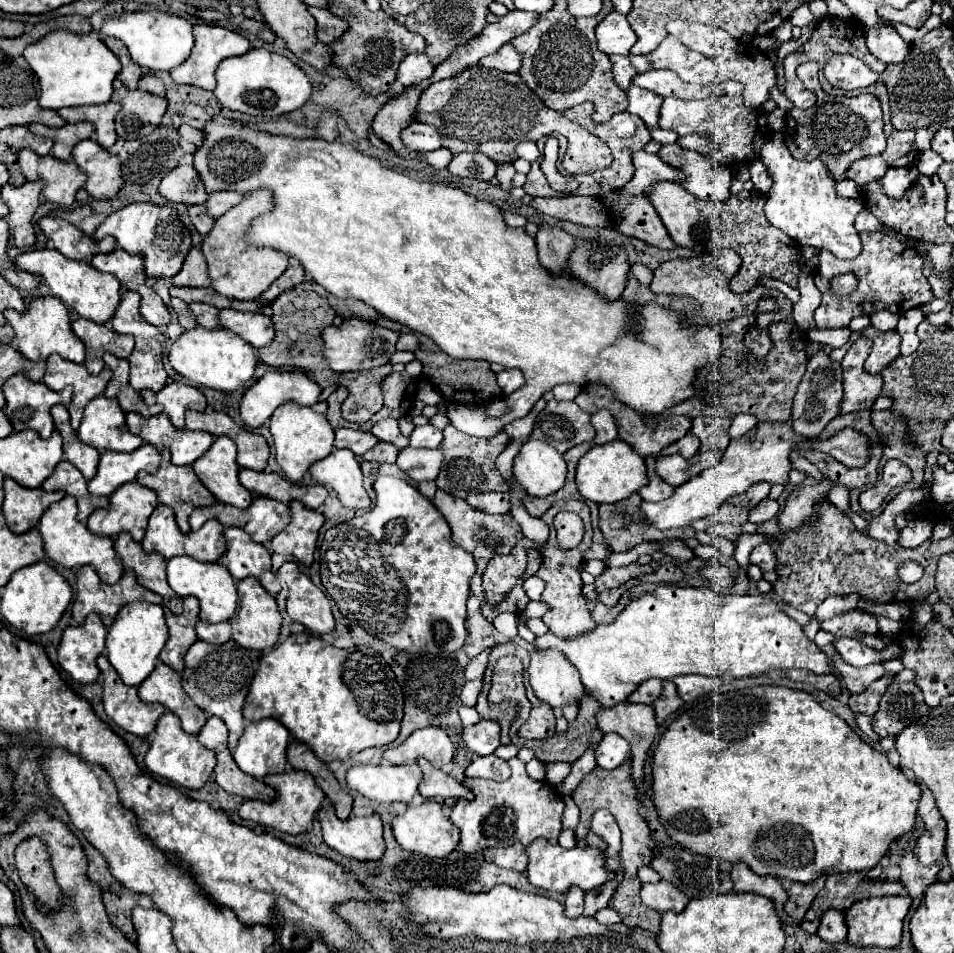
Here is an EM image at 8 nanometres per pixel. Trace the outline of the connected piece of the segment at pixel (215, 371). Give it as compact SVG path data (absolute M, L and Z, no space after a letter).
M204 327L184 331L172 343L168 359L170 359L170 365L190 383L210 387L210 389L220 389L220 391L234 391L238 387L248 385L256 367L254 347L224 327L214 331L208 331Z

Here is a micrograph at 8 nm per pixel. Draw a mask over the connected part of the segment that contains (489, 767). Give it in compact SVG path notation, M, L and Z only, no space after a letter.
M496 755L476 757L466 767L466 777L482 777L482 779L494 779L494 781L506 781L510 777L510 767L506 761L502 761Z

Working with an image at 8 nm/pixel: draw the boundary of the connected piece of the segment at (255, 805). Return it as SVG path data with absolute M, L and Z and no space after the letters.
M288 769L284 773L278 775L266 775L264 783L270 785L276 791L276 797L272 803L262 803L262 801L244 801L238 809L238 815L242 819L252 819L260 825L272 827L276 831L282 833L290 833L290 835L298 835L298 833L308 833L312 829L312 821L316 817L316 811L320 809L322 801L324 801L324 791L320 791L320 787L314 783L314 777L308 771L296 771L296 769Z

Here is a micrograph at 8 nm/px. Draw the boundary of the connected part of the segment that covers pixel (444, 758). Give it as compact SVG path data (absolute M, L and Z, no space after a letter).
M424 727L412 733L402 745L388 747L384 759L390 763L412 763L416 757L428 759L434 767L442 767L452 761L454 745L448 739L446 731L440 727Z

